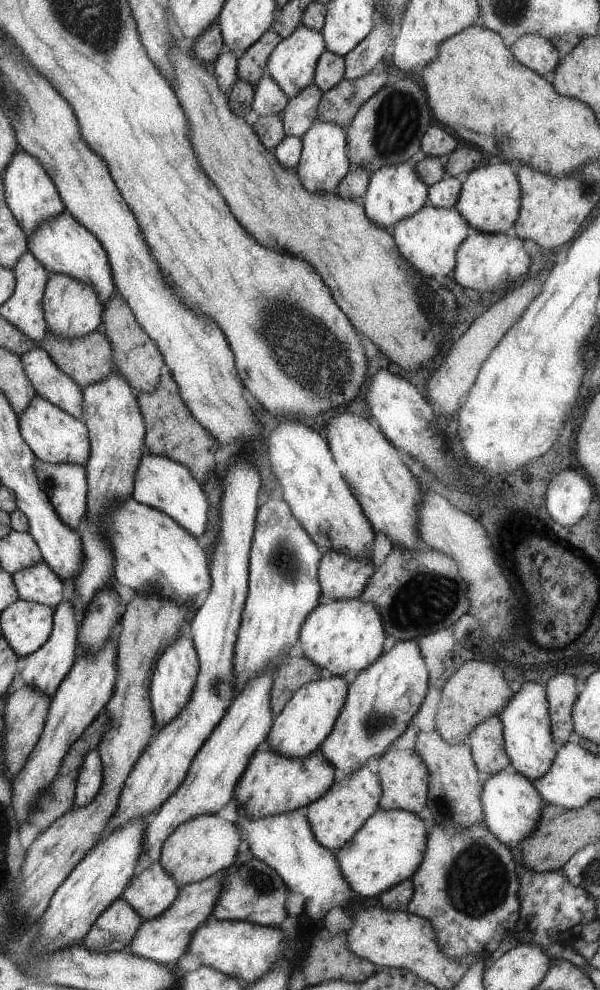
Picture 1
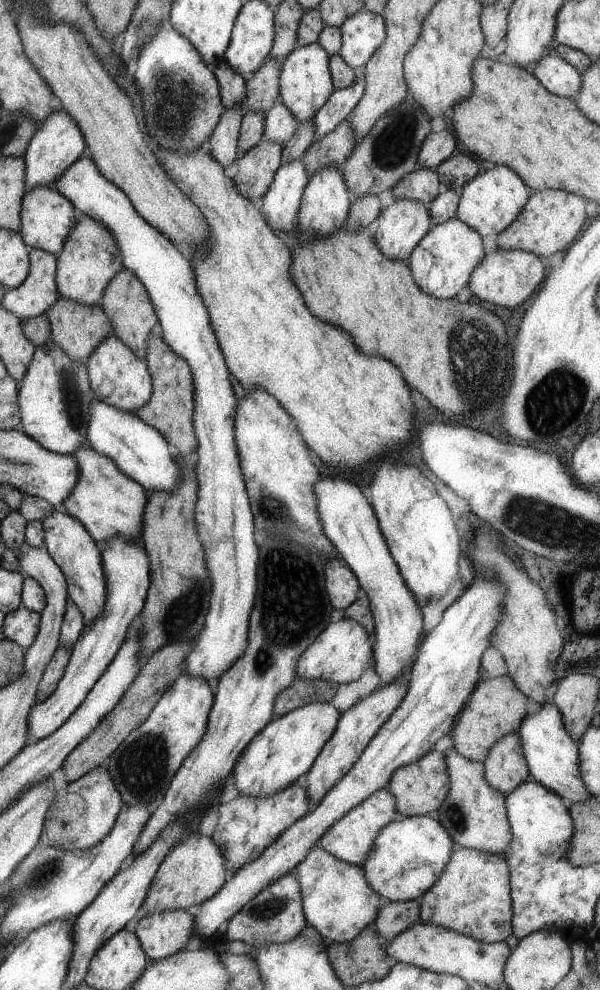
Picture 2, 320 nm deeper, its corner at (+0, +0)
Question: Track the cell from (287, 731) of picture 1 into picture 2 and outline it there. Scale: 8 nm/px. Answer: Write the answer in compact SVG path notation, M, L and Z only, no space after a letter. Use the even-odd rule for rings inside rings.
M312 703L272 720L251 740L232 772L236 790L249 797L271 797L306 774L330 740L341 712L330 703Z

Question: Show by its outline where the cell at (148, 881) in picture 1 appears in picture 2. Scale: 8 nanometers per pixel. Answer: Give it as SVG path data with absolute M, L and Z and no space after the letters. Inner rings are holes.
M164 911L149 914L136 924L135 935L154 961L186 949L194 934L193 911Z

